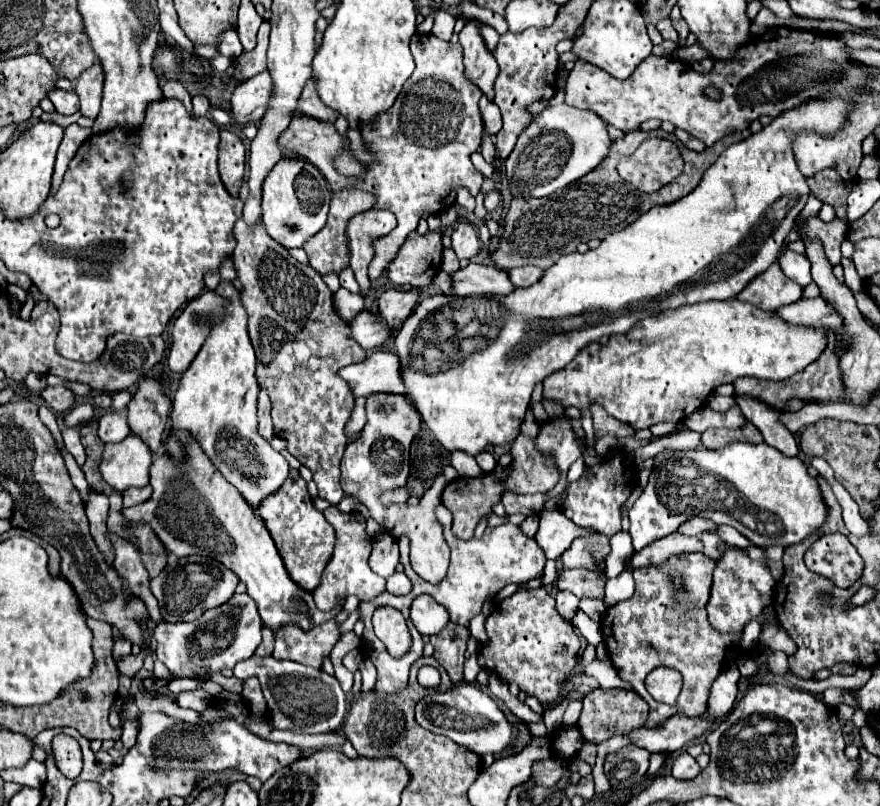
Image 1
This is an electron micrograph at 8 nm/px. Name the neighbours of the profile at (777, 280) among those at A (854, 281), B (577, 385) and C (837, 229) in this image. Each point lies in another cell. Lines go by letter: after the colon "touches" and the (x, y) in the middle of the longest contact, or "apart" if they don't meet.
A: apart
B: touches (754, 305)
C: apart

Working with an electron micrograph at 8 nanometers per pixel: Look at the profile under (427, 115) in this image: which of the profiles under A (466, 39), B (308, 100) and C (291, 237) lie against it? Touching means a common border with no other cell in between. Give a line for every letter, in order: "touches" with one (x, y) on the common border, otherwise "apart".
A: touches (464, 69)
B: touches (319, 119)
C: touches (312, 165)

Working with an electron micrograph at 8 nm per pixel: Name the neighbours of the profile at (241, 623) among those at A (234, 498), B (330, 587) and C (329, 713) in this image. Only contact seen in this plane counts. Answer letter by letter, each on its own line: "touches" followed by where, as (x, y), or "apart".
A: touches (256, 607)
B: apart
C: touches (242, 660)

